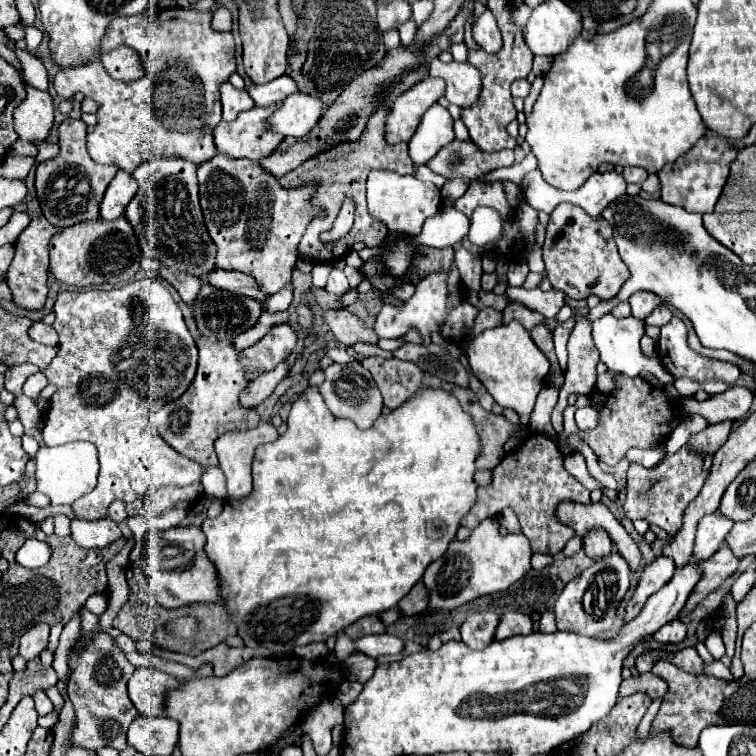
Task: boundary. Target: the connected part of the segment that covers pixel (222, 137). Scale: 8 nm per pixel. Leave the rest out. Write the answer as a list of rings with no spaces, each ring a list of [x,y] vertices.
[[[280,104],[276,106],[270,106],[270,108],[258,108],[254,106],[254,110],[248,110],[248,112],[240,112],[236,122],[220,122],[216,128],[214,128],[214,144],[216,144],[216,152],[218,154],[228,154],[230,158],[248,158],[248,160],[260,160],[264,156],[270,156],[276,146],[282,142],[282,136],[280,134],[272,134],[266,130],[266,120],[268,116],[278,108]]]

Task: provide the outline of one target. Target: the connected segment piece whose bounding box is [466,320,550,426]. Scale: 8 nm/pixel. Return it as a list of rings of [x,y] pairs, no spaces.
[[[516,320],[506,326],[484,330],[470,340],[470,344],[466,346],[466,356],[474,376],[486,386],[492,398],[500,406],[516,410],[520,414],[520,424],[528,426],[528,416],[550,370],[548,358],[532,342],[528,330]]]

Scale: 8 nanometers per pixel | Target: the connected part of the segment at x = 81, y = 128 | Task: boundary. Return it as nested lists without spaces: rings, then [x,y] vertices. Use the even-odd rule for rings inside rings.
[[[66,118],[62,122],[62,130],[58,130],[58,146],[58,156],[40,162],[36,168],[36,190],[44,218],[56,228],[68,228],[84,220],[96,220],[104,190],[118,172],[116,166],[100,166],[88,158],[86,124],[80,118]]]

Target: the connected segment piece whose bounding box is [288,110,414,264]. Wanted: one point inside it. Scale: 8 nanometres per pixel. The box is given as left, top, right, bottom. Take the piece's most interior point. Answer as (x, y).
(341, 172)

